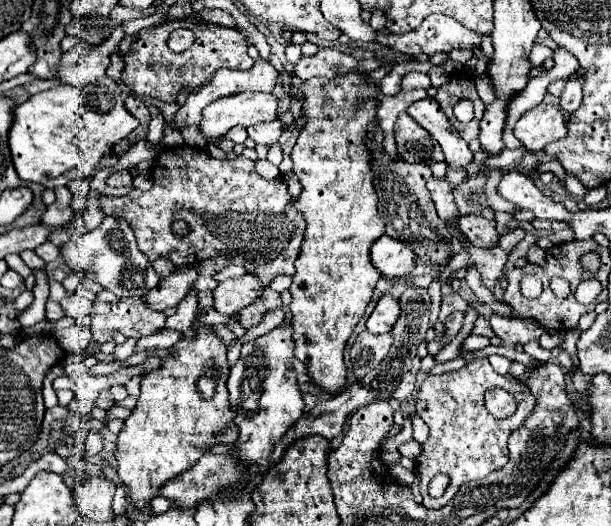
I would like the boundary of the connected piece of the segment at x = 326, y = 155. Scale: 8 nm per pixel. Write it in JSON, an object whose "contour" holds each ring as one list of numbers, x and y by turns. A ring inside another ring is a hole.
{"contour":[[346,72,344,76,300,80,292,74,290,98,304,94,302,112,306,112,306,124,298,134,298,142,292,150,294,174,302,184,300,196,294,198,296,210,306,220,306,232,300,248,300,256,294,262,296,274,292,276,292,322,294,322,294,354,308,366,308,376,326,392,340,392,346,382,344,346,354,326,364,316,366,304,372,298,380,272,370,264,370,244,384,234,384,222,378,214,378,196,374,190,372,150,366,146,368,128,376,124,376,108,380,104,380,86,368,80,366,72]]}

